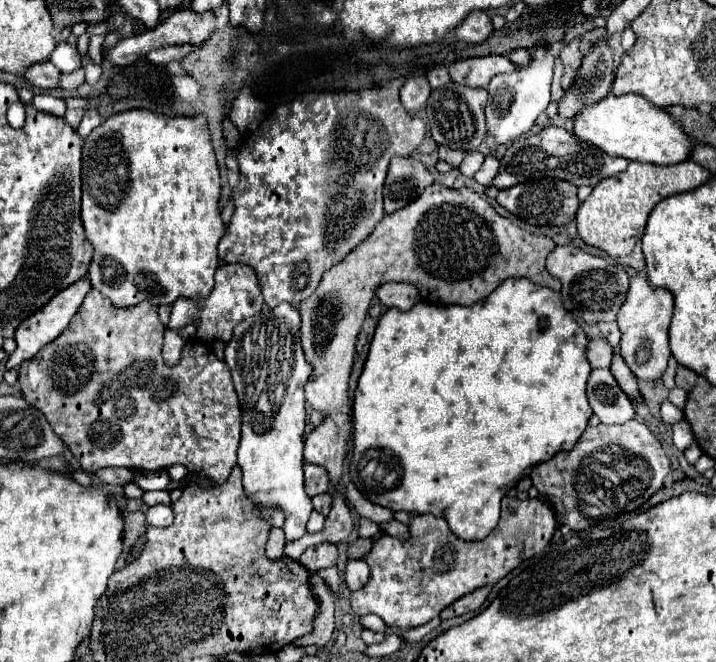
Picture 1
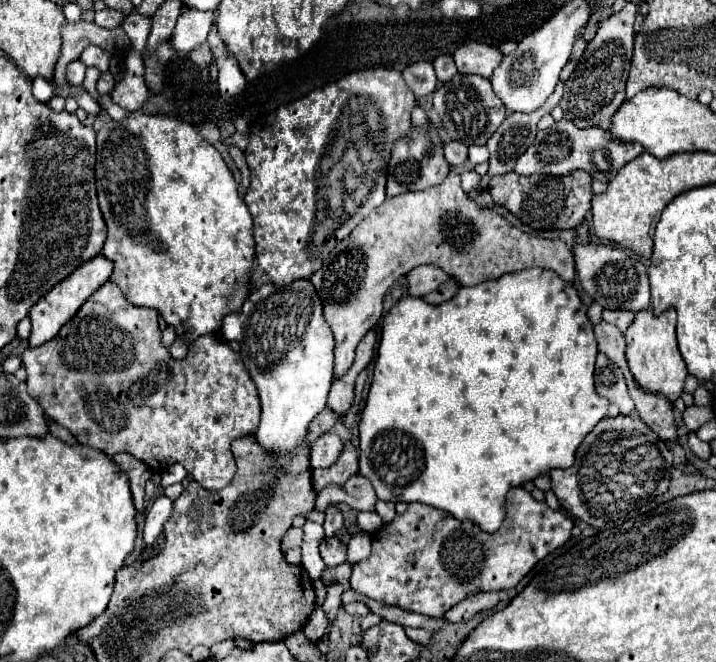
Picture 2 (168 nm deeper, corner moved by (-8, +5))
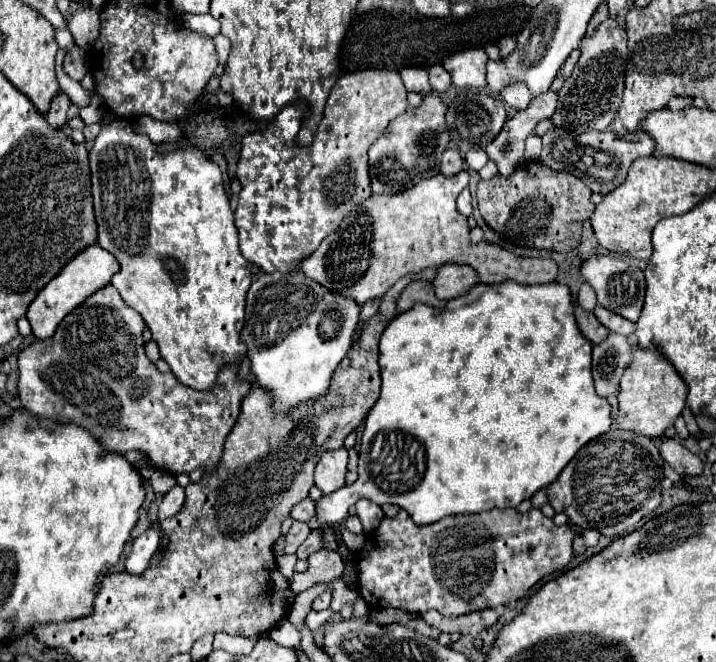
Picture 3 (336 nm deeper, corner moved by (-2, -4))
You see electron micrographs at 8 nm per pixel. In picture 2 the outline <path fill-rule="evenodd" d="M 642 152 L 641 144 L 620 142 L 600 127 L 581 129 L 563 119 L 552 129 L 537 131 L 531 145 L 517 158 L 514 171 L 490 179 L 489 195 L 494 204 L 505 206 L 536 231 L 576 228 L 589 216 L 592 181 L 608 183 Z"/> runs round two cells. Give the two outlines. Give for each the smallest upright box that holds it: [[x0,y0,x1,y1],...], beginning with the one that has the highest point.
[[514,119,644,183],[488,170,592,231]]

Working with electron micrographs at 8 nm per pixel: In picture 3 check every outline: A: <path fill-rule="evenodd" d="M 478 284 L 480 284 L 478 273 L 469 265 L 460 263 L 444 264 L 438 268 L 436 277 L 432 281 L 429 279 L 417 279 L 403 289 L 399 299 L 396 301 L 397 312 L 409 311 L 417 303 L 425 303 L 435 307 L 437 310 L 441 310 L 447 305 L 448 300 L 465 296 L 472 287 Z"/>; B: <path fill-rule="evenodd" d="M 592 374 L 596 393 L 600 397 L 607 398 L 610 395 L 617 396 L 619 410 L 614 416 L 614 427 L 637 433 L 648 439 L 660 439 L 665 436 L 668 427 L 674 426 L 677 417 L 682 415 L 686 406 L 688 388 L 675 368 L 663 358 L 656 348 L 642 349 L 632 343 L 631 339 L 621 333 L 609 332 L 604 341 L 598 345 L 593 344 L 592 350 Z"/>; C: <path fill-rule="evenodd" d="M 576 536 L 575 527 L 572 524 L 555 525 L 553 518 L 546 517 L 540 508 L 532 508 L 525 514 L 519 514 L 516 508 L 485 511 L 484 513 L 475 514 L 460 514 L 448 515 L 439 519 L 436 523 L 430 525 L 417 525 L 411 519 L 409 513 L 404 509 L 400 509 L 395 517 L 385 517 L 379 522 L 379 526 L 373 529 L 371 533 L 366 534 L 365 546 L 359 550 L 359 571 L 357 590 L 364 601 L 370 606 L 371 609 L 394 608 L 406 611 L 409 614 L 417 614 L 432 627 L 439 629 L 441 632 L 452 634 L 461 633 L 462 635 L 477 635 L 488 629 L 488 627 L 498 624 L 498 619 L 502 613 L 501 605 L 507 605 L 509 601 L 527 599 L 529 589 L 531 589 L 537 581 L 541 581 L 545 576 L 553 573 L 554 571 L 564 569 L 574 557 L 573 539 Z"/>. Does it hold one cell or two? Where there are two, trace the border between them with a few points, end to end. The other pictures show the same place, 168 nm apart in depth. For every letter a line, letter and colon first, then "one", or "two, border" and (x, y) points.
A: two, border (432, 281), (434, 294), (439, 298), (447, 300)
B: two, border (633, 344), (631, 346), (631, 360), (621, 375), (617, 395)
C: two, border (500, 609), (489, 607), (457, 615), (446, 615), (438, 610), (429, 609), (421, 615)

